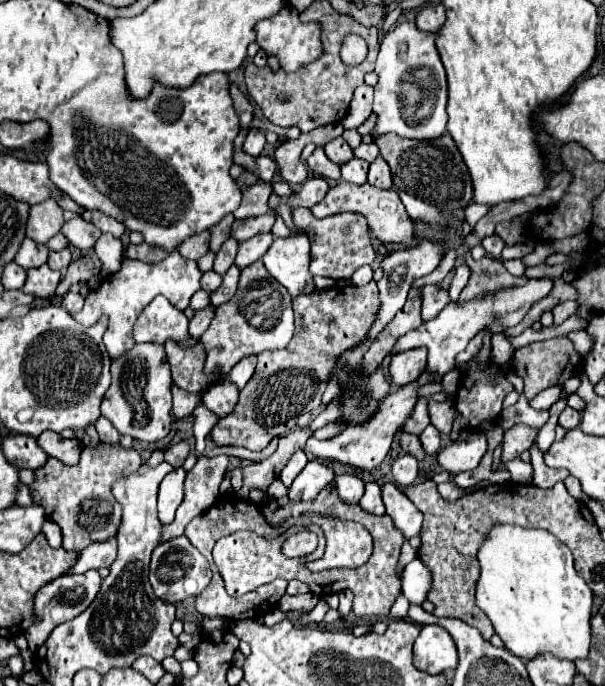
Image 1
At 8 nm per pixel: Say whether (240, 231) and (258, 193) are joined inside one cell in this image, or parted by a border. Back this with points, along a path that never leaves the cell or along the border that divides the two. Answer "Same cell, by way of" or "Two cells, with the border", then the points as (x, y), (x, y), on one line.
Two cells, with the border (236, 219), (258, 217), (270, 211)

